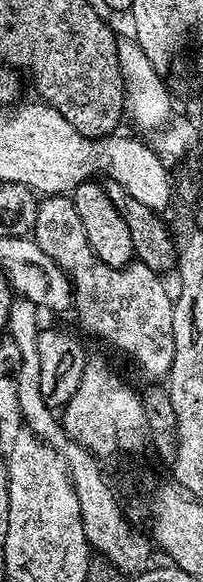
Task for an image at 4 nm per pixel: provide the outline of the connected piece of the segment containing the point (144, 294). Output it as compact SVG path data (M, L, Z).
M66 194L49 195L46 196L39 204L39 212L37 213L37 221L35 222L35 230L33 232L33 239L60 266L64 273L71 281L73 288L73 307L79 310L79 323L91 335L96 335L99 339L104 339L107 343L112 343L115 347L120 347L127 355L132 355L133 358L139 362L139 367L147 375L160 375L166 377L171 373L171 366L173 365L173 309L175 304L173 302L172 292L167 292L167 287L162 283L160 272L149 269L149 265L138 261L132 261L126 267L110 267L105 265L101 260L95 256L93 249L89 245L89 237L85 237L85 225L81 225L81 213L77 213L75 208L74 198L68 197Z

